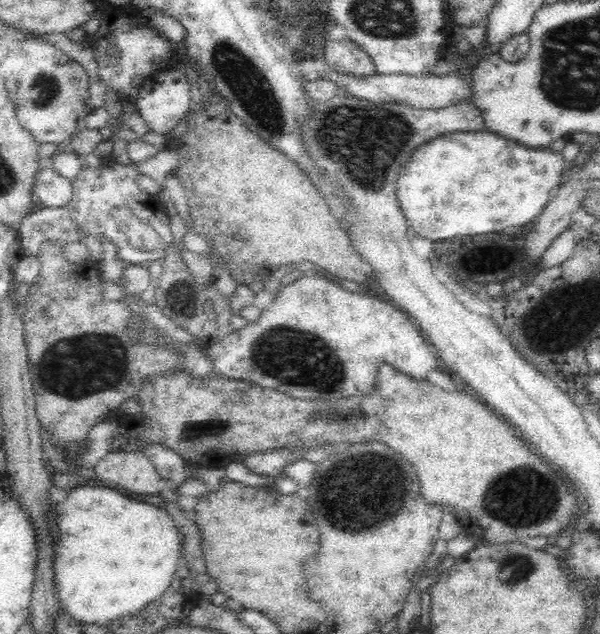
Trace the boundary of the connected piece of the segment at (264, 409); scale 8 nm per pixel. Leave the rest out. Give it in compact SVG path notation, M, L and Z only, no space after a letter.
M380 364L377 367L377 382L375 390L371 394L360 394L357 396L326 400L304 400L302 398L296 399L290 397L282 392L276 390L263 389L262 387L256 387L251 383L228 379L217 374L213 374L209 378L197 378L189 372L180 372L174 375L153 375L149 377L139 389L137 401L139 404L139 411L130 416L131 426L120 426L121 432L114 438L111 443L112 451L138 451L142 449L142 445L146 443L159 443L162 446L166 446L174 450L182 459L190 461L190 463L200 463L200 465L224 467L226 463L232 463L240 461L244 455L250 455L250 453L258 453L260 451L270 451L270 449L280 449L280 447L315 447L316 445L324 445L324 443L353 443L364 441L382 442L388 447L394 449L396 453L404 455L416 469L417 476L422 483L422 495L426 499L428 505L440 505L446 506L449 510L457 513L465 512L468 515L472 515L472 523L478 523L478 537L480 539L486 539L490 543L522 543L526 544L526 540L530 537L548 537L548 535L560 535L563 532L570 531L578 524L579 515L582 514L580 506L578 505L579 492L564 483L562 475L558 475L558 470L555 466L548 463L543 457L536 453L532 453L524 441L519 432L512 427L505 419L496 415L485 402L481 401L471 391L464 388L461 392L446 392L434 384L426 381L420 381L412 379L408 375L400 373L396 368L390 364Z

